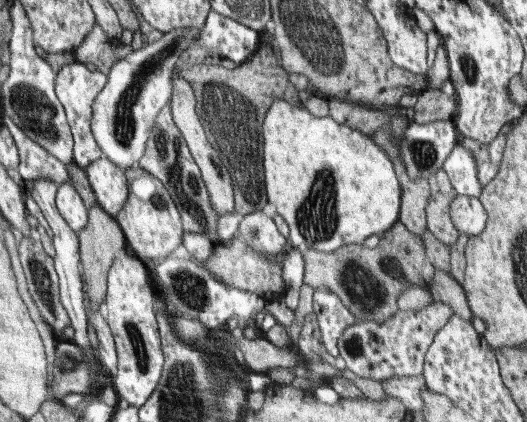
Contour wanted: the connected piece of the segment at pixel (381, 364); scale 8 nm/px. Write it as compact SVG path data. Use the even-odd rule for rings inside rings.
M433 301L430 305L414 311L399 310L384 323L375 321L356 321L338 337L339 356L346 366L358 377L374 379L394 379L414 377L423 373L426 353L431 347L436 332L449 320L453 311L449 305L441 301Z

